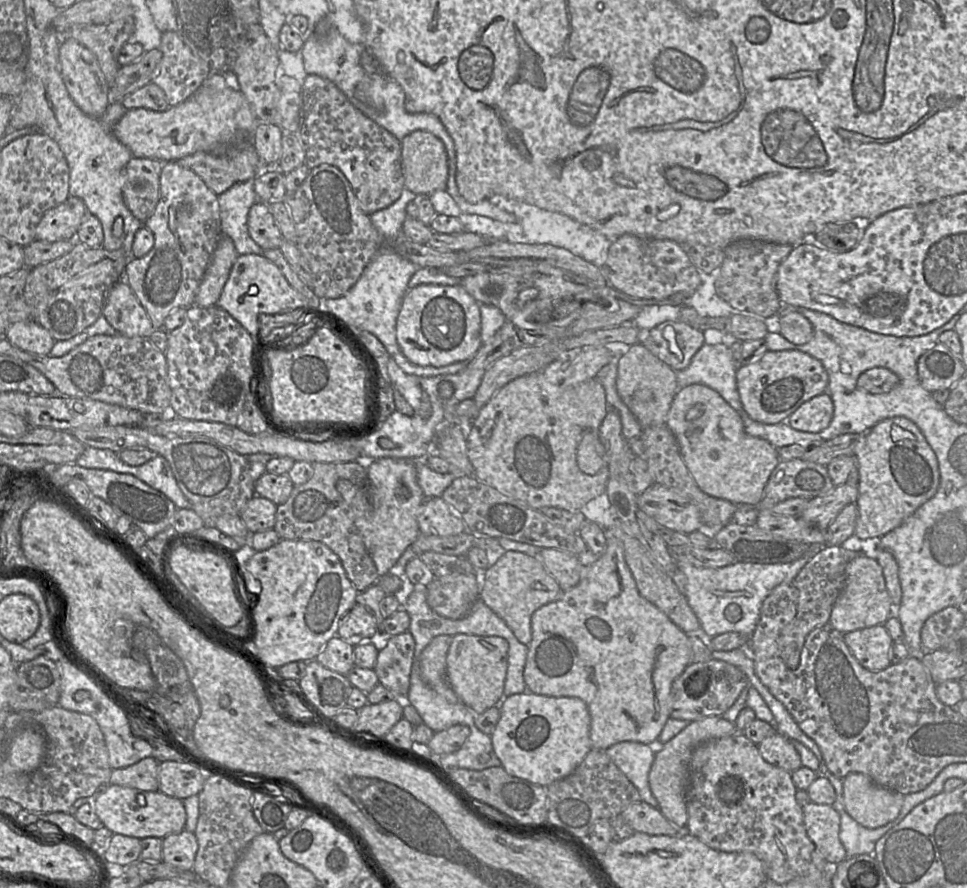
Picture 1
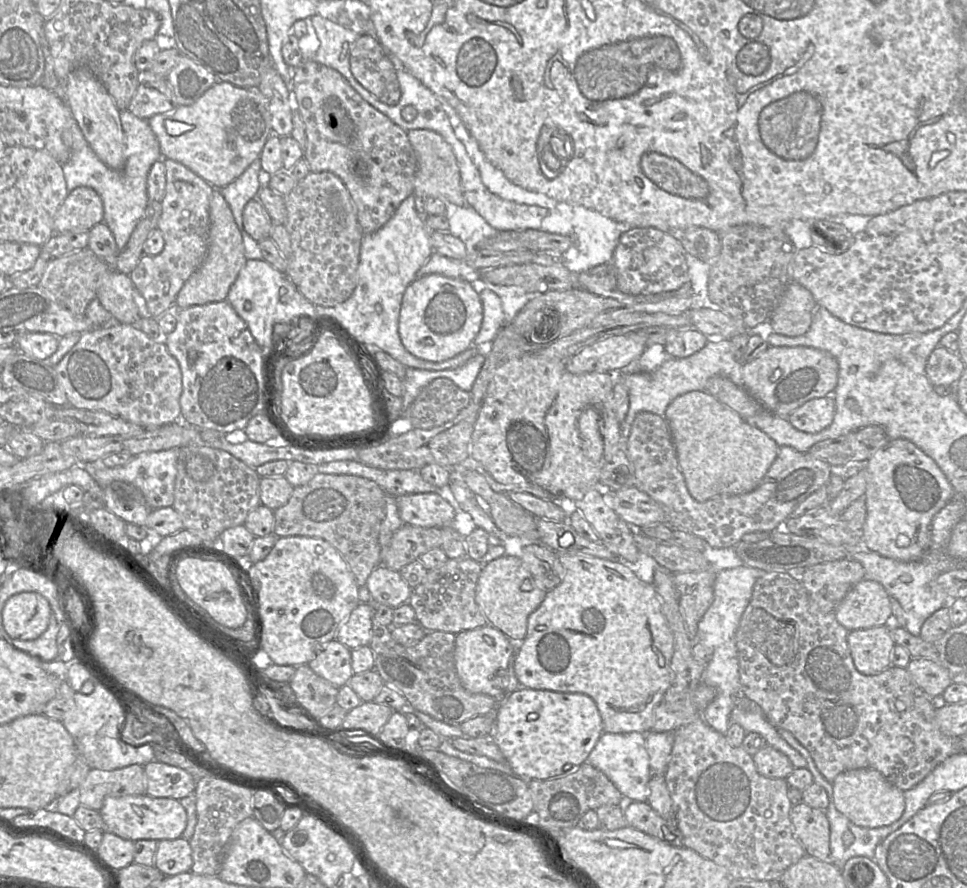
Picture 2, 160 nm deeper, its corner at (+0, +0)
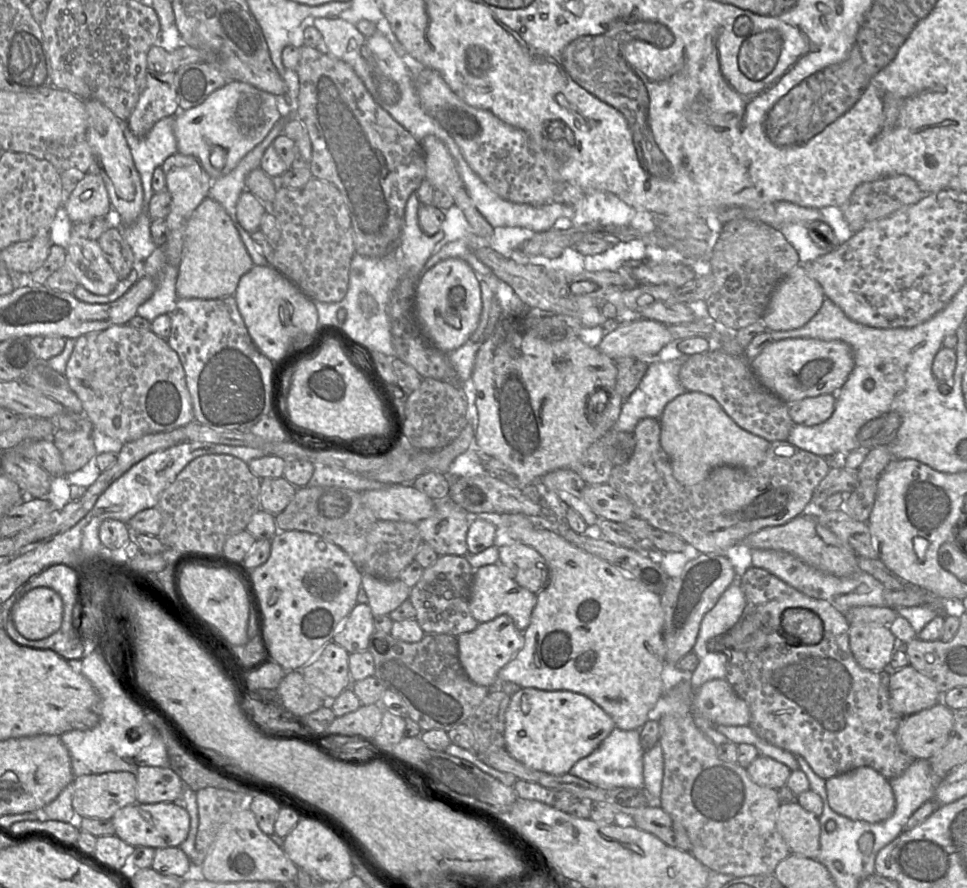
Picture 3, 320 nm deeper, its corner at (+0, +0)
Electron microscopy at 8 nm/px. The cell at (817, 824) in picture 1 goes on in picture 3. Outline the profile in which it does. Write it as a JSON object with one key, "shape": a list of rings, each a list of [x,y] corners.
{"shape":[[[796,801],[781,804],[776,827],[791,854],[817,859],[820,851],[819,817],[805,810]]]}

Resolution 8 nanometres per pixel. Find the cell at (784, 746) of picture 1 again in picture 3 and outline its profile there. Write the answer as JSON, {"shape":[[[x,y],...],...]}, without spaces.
{"shape":[[[759,755],[746,770],[754,783],[772,789],[784,787],[792,772],[786,765],[762,755]]]}

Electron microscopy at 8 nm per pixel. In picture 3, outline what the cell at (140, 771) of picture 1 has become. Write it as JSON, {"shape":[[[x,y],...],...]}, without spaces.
{"shape":[[[132,772],[76,776],[73,787],[72,806],[78,819],[112,819],[117,810],[137,802],[137,778]]]}

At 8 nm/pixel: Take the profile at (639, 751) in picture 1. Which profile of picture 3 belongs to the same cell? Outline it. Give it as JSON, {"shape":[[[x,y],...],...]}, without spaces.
{"shape":[[[615,727],[598,748],[578,760],[569,773],[603,789],[619,787],[643,789],[644,752],[640,743],[640,729],[622,730]]]}

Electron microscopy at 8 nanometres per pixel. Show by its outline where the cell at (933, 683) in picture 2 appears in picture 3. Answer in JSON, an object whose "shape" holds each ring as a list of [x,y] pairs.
{"shape":[[[911,665],[896,670],[889,681],[889,702],[891,709],[901,718],[917,713],[923,709],[930,708],[940,702],[940,697],[945,693],[940,693],[935,682],[923,675]]]}

